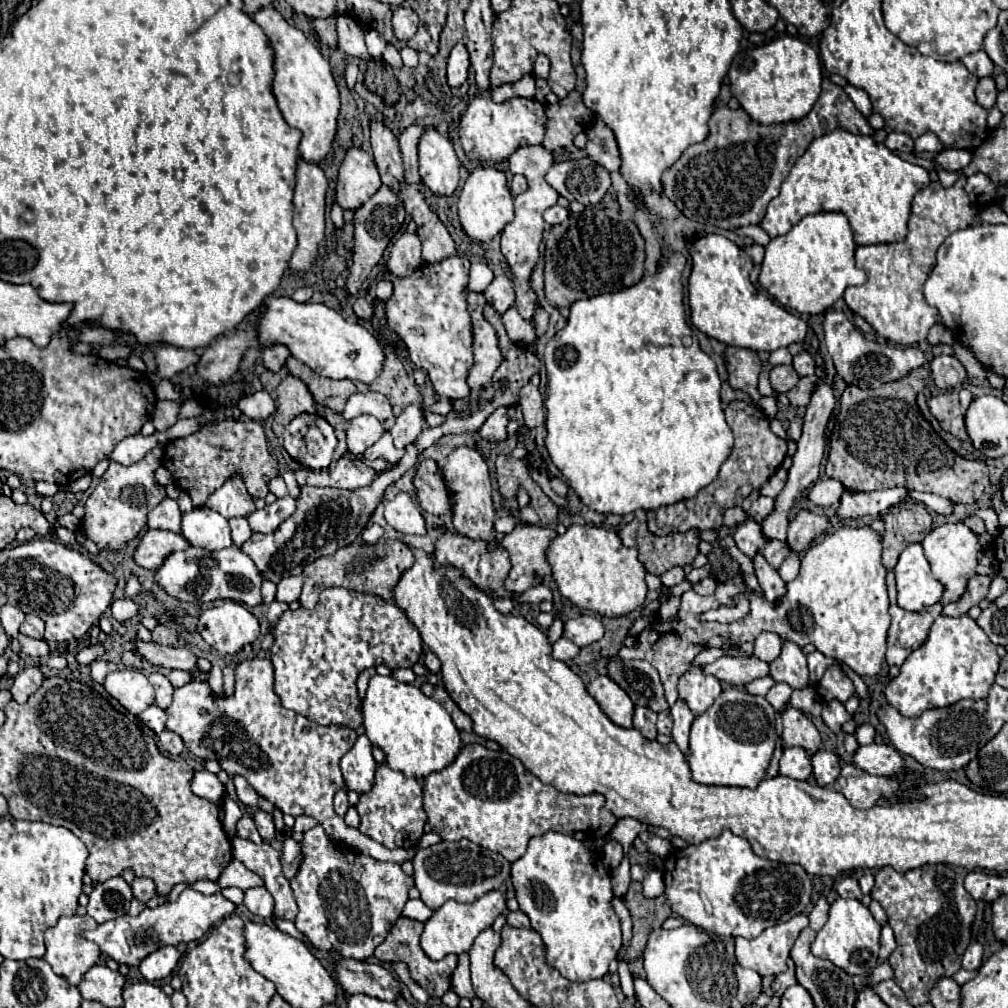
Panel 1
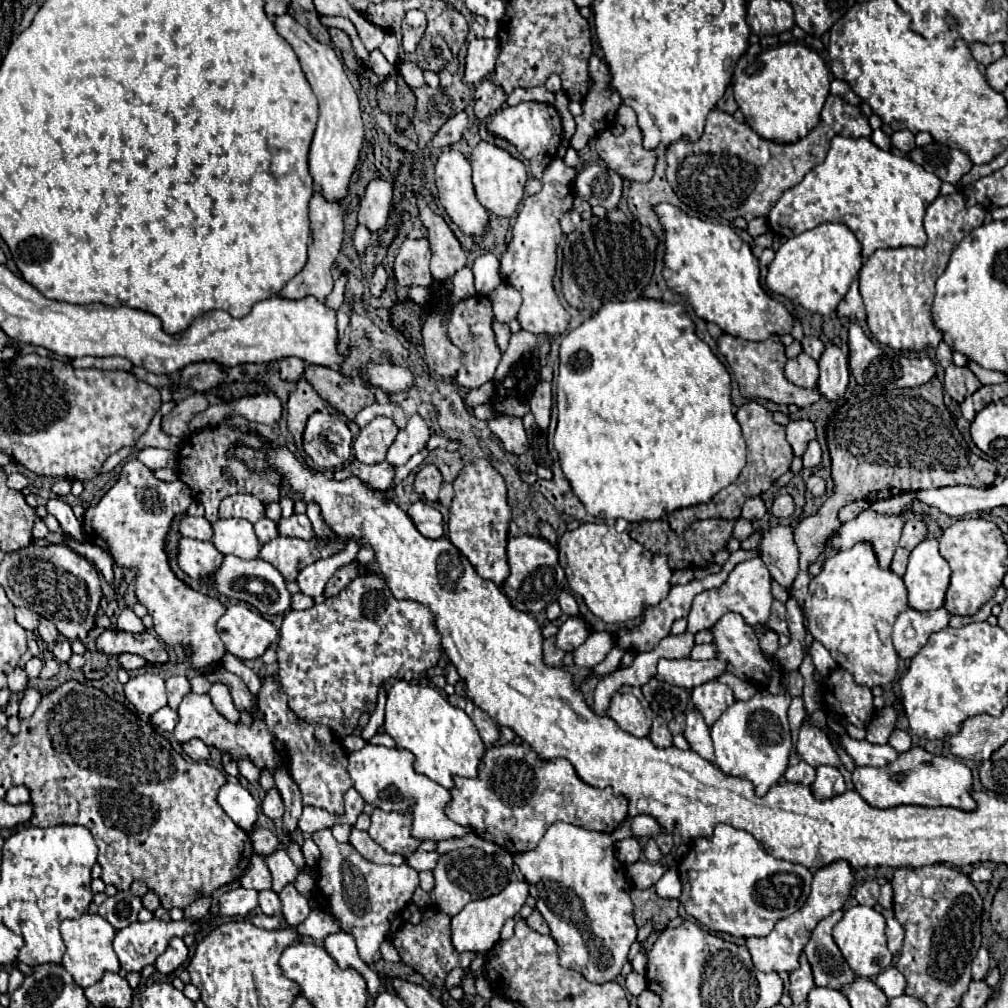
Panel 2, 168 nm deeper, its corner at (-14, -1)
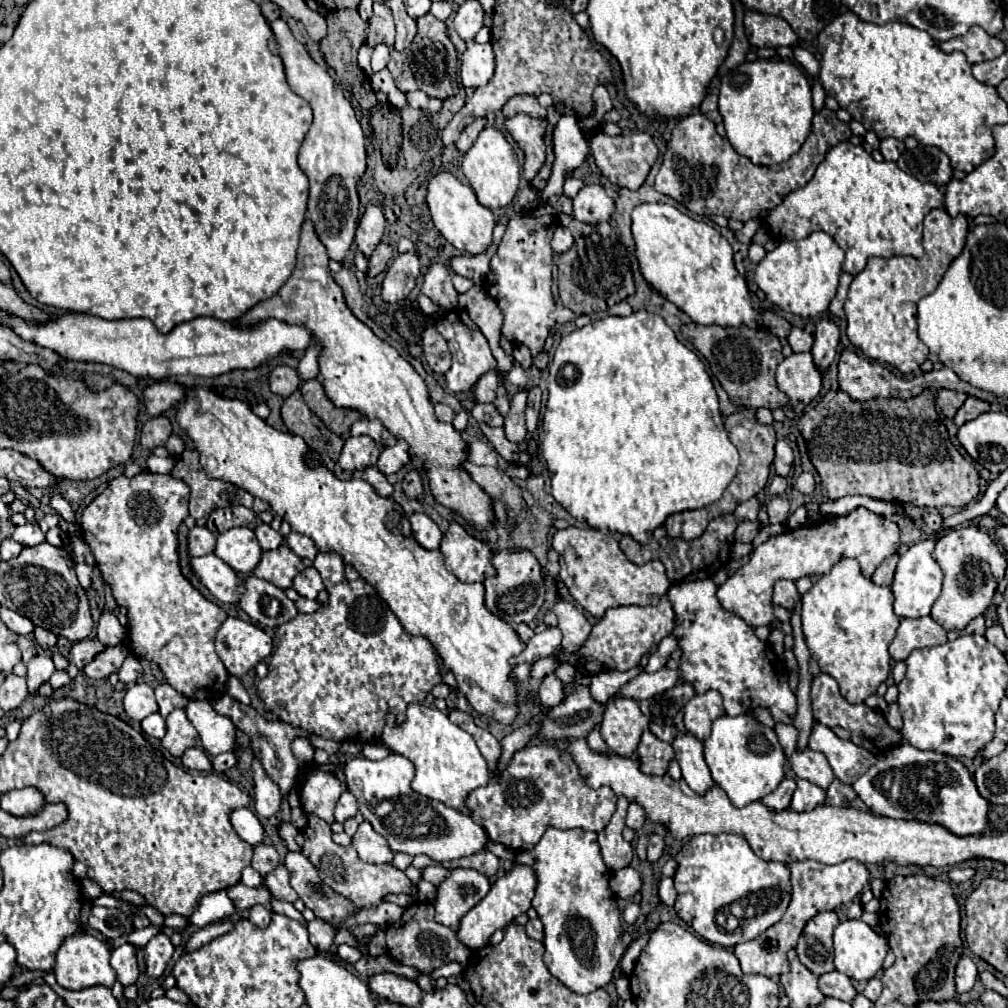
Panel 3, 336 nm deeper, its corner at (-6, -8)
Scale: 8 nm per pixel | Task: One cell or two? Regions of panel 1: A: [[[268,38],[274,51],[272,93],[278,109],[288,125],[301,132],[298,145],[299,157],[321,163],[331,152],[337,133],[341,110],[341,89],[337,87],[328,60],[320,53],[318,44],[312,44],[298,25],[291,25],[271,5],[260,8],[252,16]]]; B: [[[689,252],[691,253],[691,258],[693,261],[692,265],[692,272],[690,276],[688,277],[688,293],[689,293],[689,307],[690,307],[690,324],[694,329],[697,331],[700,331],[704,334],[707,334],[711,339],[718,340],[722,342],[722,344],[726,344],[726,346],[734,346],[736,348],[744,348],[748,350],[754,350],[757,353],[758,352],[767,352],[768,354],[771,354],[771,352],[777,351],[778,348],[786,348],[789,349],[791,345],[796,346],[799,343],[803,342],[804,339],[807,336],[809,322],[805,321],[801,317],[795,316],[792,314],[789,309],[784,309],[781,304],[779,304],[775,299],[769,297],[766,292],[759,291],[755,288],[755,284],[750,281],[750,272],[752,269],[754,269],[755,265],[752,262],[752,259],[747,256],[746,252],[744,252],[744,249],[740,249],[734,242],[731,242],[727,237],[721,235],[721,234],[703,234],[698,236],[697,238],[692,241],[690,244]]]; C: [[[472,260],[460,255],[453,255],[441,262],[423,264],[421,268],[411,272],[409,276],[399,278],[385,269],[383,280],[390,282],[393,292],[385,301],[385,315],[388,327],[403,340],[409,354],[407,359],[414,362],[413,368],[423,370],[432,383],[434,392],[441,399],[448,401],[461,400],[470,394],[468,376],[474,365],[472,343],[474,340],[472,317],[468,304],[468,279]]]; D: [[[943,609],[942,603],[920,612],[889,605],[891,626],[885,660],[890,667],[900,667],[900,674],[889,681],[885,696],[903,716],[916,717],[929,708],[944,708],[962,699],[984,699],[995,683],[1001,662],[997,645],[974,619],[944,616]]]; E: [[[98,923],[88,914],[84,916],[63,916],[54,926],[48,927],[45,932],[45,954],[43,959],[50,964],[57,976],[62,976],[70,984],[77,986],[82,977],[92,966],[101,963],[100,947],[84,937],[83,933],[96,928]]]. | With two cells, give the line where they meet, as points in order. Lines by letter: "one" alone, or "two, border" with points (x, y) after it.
A: one
B: one
C: one
D: two, border (940, 612), (933, 620), (924, 641), (901, 664), (901, 667)
E: one

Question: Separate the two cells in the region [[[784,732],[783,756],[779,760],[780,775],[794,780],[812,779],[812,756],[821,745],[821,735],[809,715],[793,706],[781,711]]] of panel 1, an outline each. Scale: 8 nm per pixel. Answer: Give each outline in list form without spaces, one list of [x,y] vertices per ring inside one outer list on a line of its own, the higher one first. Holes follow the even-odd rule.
[[[793,706],[783,707],[781,714],[784,723],[781,735],[783,747],[801,746],[811,754],[817,752],[821,735],[809,715]]]
[[[801,746],[783,747],[783,756],[779,760],[780,775],[794,780],[812,779],[812,756]]]

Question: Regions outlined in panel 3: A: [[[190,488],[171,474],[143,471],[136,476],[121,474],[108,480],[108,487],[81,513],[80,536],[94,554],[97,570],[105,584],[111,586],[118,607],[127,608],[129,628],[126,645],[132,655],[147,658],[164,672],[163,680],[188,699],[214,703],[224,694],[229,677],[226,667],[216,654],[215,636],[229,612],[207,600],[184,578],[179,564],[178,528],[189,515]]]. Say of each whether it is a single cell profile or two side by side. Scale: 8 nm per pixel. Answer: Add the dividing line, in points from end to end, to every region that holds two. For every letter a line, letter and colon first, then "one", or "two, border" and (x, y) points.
A: one

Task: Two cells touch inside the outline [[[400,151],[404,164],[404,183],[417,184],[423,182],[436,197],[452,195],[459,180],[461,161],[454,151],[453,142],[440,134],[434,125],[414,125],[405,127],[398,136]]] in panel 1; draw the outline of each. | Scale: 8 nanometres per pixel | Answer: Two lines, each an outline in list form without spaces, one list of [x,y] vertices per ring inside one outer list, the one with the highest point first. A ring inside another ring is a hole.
[[[414,123],[414,125],[405,127],[404,132],[399,133],[398,140],[405,168],[403,177],[405,184],[417,184],[421,182],[417,147],[420,136],[426,131],[427,126]]]
[[[428,125],[420,136],[417,150],[421,182],[436,197],[452,195],[459,185],[461,167],[453,142],[434,125]]]

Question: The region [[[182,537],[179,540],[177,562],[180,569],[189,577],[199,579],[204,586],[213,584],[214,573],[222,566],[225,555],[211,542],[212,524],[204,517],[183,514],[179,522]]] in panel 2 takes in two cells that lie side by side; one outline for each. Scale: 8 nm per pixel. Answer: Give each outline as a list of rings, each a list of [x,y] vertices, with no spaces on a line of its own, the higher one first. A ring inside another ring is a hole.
[[[183,514],[179,522],[179,531],[184,537],[198,541],[211,541],[213,537],[212,524],[204,517],[194,517]]]
[[[182,536],[177,562],[189,577],[199,579],[204,586],[213,584],[214,573],[222,566],[225,555],[211,541],[198,541]]]

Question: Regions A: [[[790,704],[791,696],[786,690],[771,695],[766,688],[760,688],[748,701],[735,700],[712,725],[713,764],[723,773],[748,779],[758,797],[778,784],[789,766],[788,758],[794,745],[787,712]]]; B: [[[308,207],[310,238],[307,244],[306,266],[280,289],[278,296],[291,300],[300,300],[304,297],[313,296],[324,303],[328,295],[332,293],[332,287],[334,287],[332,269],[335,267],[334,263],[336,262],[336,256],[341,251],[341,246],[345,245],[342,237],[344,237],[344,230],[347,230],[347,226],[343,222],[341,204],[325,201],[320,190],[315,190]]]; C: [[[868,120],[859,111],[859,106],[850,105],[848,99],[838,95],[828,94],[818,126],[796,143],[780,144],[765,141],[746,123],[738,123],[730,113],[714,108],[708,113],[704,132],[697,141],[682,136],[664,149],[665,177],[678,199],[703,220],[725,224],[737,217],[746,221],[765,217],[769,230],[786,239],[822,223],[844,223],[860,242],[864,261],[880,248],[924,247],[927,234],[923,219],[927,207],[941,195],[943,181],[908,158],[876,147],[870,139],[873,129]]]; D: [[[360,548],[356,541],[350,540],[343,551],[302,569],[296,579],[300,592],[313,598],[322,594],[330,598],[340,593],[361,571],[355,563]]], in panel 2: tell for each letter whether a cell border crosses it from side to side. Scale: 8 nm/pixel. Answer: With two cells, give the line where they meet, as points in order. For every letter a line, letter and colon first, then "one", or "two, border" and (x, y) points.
A: one
B: one
C: two, border (869, 138), (836, 134), (829, 141), (823, 161), (790, 187), (769, 210), (767, 217)
D: two, border (354, 562), (343, 564), (327, 581), (323, 588), (323, 593)

